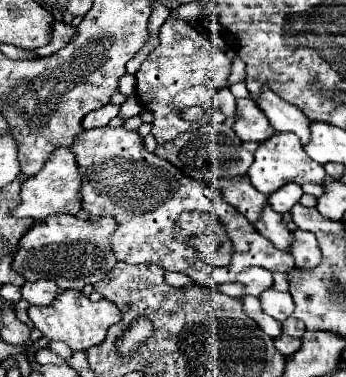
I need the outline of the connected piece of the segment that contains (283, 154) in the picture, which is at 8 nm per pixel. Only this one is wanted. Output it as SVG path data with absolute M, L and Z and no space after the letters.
M280 132L280 134L274 134L270 140L266 140L266 142L262 142L258 146L258 150L254 152L254 164L248 170L248 178L252 180L252 186L258 192L272 194L272 192L276 192L280 186L284 186L288 182L294 182L294 184L300 184L300 186L306 184L306 182L324 184L326 172L324 172L324 166L322 164L314 162L304 152L304 146L302 146L302 142L300 142L300 138L296 134Z

